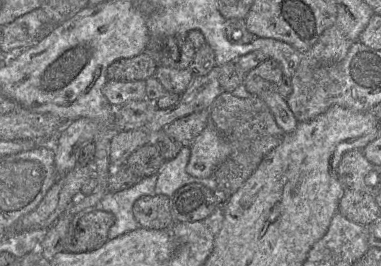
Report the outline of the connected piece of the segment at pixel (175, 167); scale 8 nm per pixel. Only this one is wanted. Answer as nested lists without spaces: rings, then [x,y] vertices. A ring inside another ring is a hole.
[[[182,146],[177,156],[169,161],[165,161],[159,169],[155,194],[171,197],[179,188],[190,183],[201,183],[213,192],[217,189],[214,176],[209,178],[197,178],[186,172],[191,149],[189,146]]]

